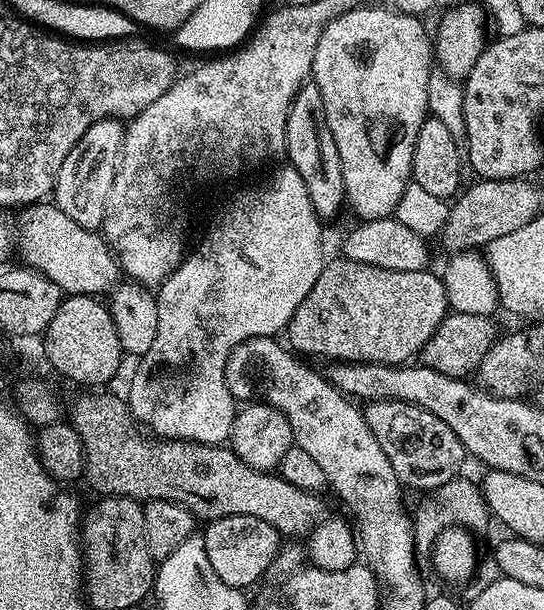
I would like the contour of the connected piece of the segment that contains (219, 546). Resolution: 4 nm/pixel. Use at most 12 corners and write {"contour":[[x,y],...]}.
{"contour":[[257,516],[208,521],[209,564],[248,588],[272,569],[281,535]]}

